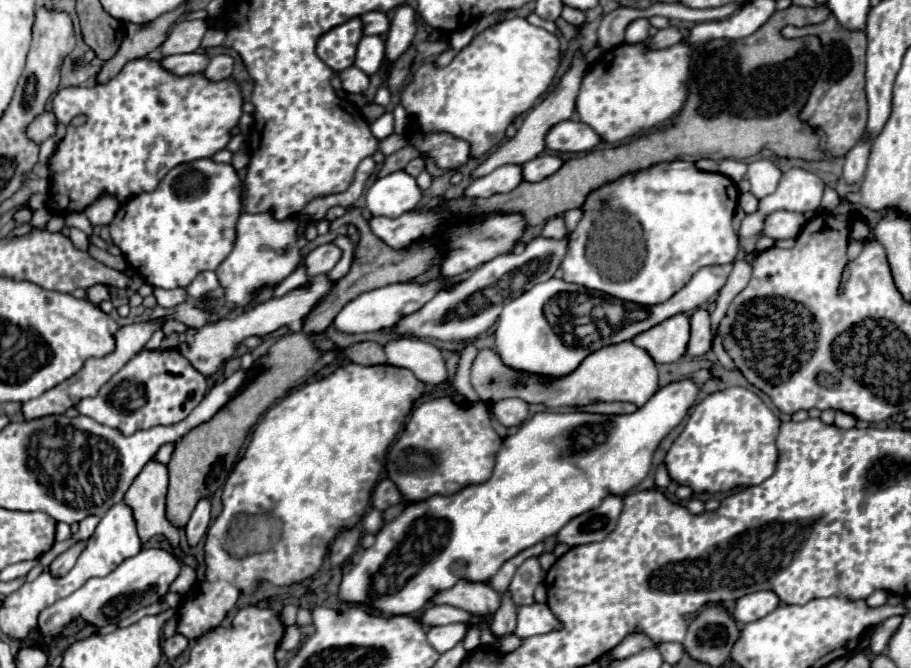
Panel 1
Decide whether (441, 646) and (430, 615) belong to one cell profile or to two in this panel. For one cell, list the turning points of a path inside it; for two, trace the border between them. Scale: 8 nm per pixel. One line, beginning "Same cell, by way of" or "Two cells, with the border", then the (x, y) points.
Two cells, with the border (427, 628), (435, 626), (444, 626), (452, 623), (469, 623)

